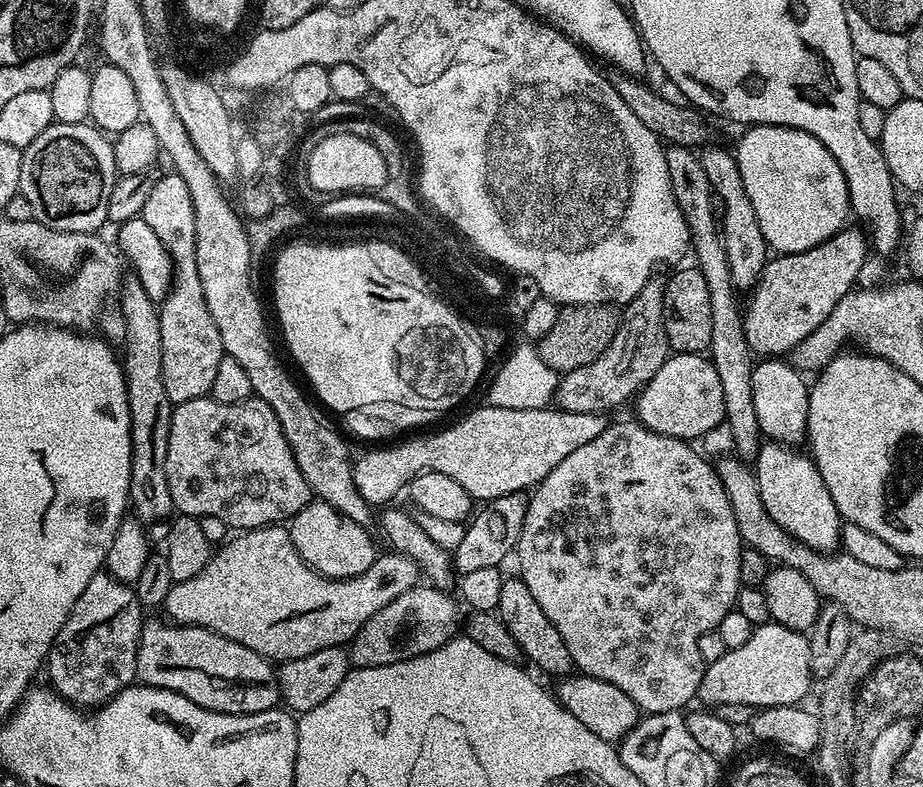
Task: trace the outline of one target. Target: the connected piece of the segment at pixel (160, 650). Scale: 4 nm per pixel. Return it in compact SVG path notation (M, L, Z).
M149 619L140 629L140 645L136 651L136 675L139 683L146 684L149 688L165 688L182 694L182 698L190 698L190 702L206 710L229 712L239 716L265 712L281 703L277 669L264 657L254 654L254 650L238 642L230 642L230 638L222 638L222 634L214 634L205 628L159 619Z

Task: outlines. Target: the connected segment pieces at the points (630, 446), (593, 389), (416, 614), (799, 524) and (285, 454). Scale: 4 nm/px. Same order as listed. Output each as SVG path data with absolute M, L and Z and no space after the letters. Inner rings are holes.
M632 418L622 421L621 424L609 423L608 428L603 430L598 438L566 455L558 466L550 470L550 474L546 474L540 484L531 489L521 536L514 551L514 560L520 563L520 579L526 582L526 590L530 590L542 614L550 618L554 630L562 634L562 642L566 642L566 650L570 650L573 665L585 676L593 676L602 682L610 682L610 686L618 686L618 690L622 690L626 698L633 700L644 714L680 712L689 707L687 704L691 700L697 699L706 667L702 654L698 654L698 638L702 638L702 634L719 629L722 618L726 618L726 614L735 609L736 596L742 587L742 541L738 534L738 522L734 522L730 498L718 478L715 467L699 451L696 453L692 448L695 447L689 441L658 434Z
M660 274L653 275L651 280L638 290L636 297L629 304L623 305L620 318L620 328L614 334L613 341L606 346L606 350L594 362L581 366L576 370L570 370L559 377L554 397L555 407L562 411L574 411L577 414L611 413L611 408L616 408L639 393L644 385L658 374L658 370L668 361L670 349L666 338L666 326L664 325L664 285L665 277Z
M417 586L406 590L406 594L398 594L394 602L382 606L374 618L367 620L351 640L351 663L357 668L390 666L394 662L418 658L422 654L430 654L430 650L438 650L461 631L459 607L457 597L443 588Z
M764 442L760 445L760 452L754 461L754 471L758 490L770 518L778 522L791 534L795 540L810 546L819 552L835 552L841 547L840 530L842 527L842 517L838 506L834 506L834 498L830 498L830 490L826 490L826 482L822 482L822 474L818 474L816 463L812 461L811 455L804 456L792 446L785 446L779 442Z
M207 395L175 405L170 418L170 442L166 446L166 482L177 513L222 518L232 530L251 530L287 521L313 499L312 487L302 478L298 462L294 462L274 410L259 398L223 404Z

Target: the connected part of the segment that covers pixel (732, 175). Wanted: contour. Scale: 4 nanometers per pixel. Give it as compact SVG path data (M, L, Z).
M705 146L699 149L702 170L706 170L706 178L710 178L713 193L725 203L725 212L719 217L722 229L726 262L730 262L730 278L732 285L738 290L751 290L758 282L764 265L770 259L770 249L766 238L762 238L762 230L758 226L758 214L754 214L754 206L746 194L746 186L742 186L742 174L738 170L738 162L731 151L724 148Z

